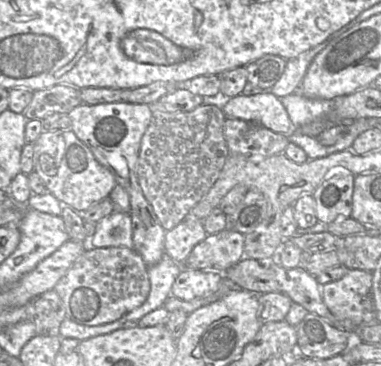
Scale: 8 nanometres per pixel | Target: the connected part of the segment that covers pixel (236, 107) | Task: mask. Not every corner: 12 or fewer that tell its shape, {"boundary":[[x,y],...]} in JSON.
{"boundary":[[270,91],[220,97],[227,118],[288,137],[294,130],[281,99]]}

